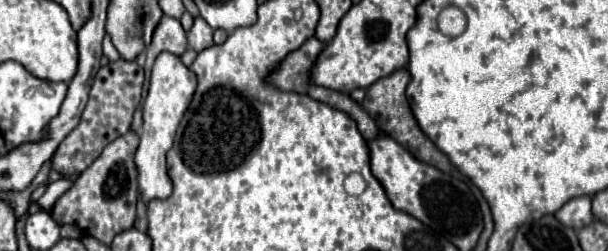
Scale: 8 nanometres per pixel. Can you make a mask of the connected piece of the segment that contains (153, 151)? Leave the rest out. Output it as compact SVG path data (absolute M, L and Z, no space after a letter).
M160 53L152 77L150 87L142 105L144 125L140 131L140 145L136 151L136 167L138 167L138 187L142 191L142 199L148 203L150 199L166 199L172 193L170 177L166 173L166 151L172 147L176 129L192 101L192 95L198 87L198 79L194 73L182 63L180 57L174 57L174 53Z

